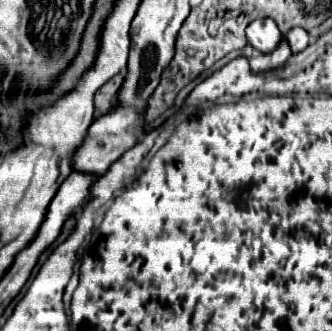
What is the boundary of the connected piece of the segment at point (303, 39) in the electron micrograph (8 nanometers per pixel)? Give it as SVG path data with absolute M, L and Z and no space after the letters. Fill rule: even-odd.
M303 28L291 30L291 32L285 36L285 40L287 40L287 44L289 44L289 48L291 48L293 54L299 54L299 52L303 52L303 50L309 46L309 34L307 34Z

